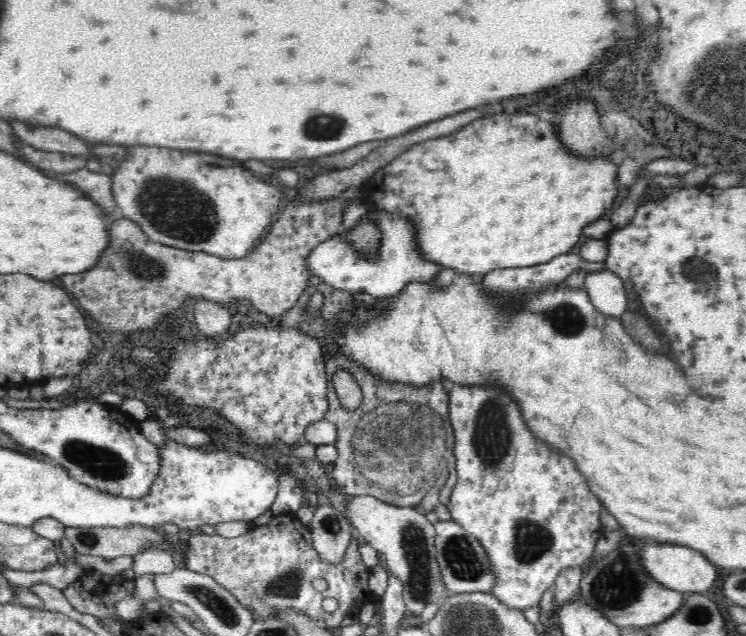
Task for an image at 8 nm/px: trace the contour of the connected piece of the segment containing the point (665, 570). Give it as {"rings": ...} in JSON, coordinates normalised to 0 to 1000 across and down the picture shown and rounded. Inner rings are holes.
{"rings":[[[866,855],[861,865],[858,884],[866,895],[866,903],[871,904],[879,915],[912,932],[944,931],[957,921],[962,909],[962,893],[954,890],[938,868],[917,858],[877,858]]]}

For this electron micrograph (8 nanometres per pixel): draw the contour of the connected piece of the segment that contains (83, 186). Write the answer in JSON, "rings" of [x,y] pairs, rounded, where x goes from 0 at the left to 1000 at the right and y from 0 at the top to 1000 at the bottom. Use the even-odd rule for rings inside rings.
{"rings":[[[64,267],[62,274],[67,280],[105,292],[107,299],[113,299],[113,305],[118,305],[123,314],[129,314],[131,322],[142,330],[142,336],[147,336],[157,322],[151,310],[149,277],[118,270],[118,267],[105,267],[99,274],[75,274],[75,270]]]}

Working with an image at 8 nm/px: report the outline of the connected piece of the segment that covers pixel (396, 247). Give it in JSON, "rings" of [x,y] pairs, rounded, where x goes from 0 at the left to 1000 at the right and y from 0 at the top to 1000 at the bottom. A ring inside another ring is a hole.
{"rings":[[[499,329],[497,343],[511,368],[512,381],[507,390],[507,407],[496,410],[484,406],[465,377],[453,368],[436,377],[417,396],[410,418],[416,423],[416,429],[430,437],[432,445],[466,458],[472,465],[475,461],[491,459],[503,469],[512,469],[527,467],[547,445],[574,442],[592,423],[590,414],[566,404],[558,376],[558,357],[547,338]]]}

